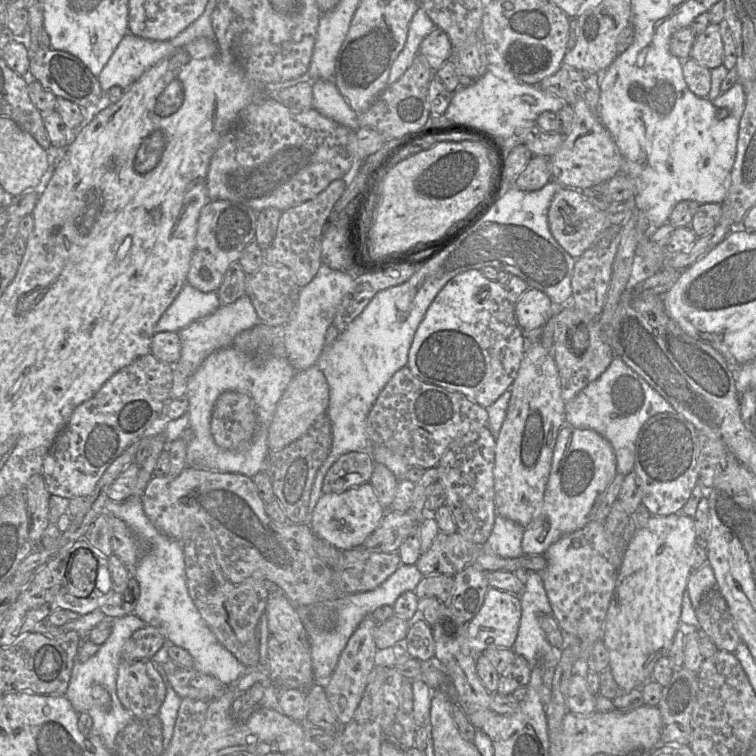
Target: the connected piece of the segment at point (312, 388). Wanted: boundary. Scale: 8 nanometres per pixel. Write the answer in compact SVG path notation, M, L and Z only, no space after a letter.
M314 365L306 370L295 372L277 404L273 420L269 427L269 450L280 450L304 435L318 417L327 414L328 405L328 382L318 366Z

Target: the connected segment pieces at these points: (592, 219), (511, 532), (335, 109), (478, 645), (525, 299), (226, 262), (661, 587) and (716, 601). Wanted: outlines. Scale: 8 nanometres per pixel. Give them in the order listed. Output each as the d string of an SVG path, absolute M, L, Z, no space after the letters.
M562 188L555 194L548 209L548 224L555 240L574 259L589 249L599 235L611 225L605 212L597 209L581 191L572 188Z
M496 515L491 534L482 547L503 558L518 558L523 555L524 530L518 523Z
M311 80L311 84L314 109L352 130L360 128L358 114L350 107L333 80Z
M489 587L486 592L483 605L478 613L467 624L467 639L470 650L478 656L488 648L511 648L513 647L521 620L520 595L514 595Z
M529 288L515 303L516 320L526 332L538 332L552 316L553 303L542 291Z
M208 201L198 218L186 283L201 292L217 292L230 264L238 262L246 245L254 240L257 214L253 209L232 201Z
M681 512L668 516L651 516L644 527L638 528L627 545L624 553L623 561L616 579L616 585L613 596L608 607L606 619L604 622L603 642L609 653L609 669L620 689L620 692L629 692L634 688L641 688L649 679L655 663L667 653L673 643L674 636L681 627L681 610L683 594L687 588L687 582L690 574L693 572L693 549L696 546L694 520Z
M717 587L703 596L695 612L700 629L714 642L717 649L734 653L742 640L734 628L727 602Z

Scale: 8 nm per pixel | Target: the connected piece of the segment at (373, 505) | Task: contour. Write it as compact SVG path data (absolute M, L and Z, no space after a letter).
M367 482L341 493L323 493L308 519L308 524L316 537L339 550L350 550L362 547L366 538L378 528L386 512L373 486Z

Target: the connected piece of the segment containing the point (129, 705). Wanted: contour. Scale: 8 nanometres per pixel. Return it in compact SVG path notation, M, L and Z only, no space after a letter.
M122 660L117 674L117 696L135 718L157 715L166 687L151 660Z

